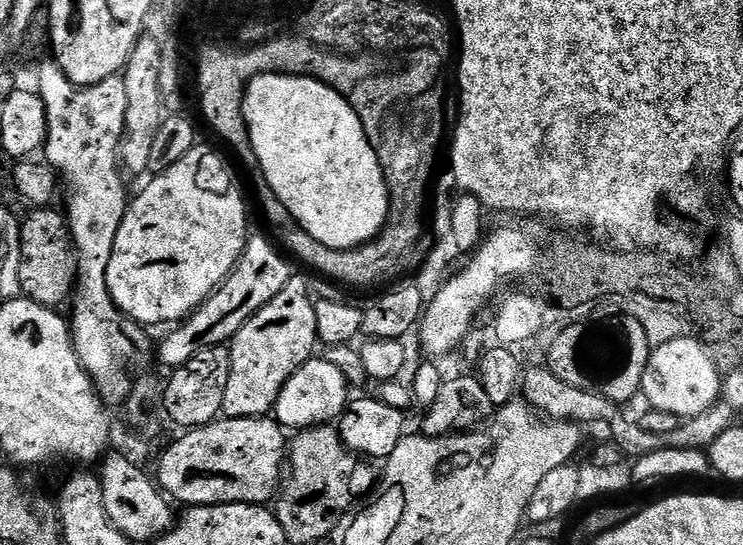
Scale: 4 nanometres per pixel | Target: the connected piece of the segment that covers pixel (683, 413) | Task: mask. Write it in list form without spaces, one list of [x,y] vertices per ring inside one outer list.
[[[681,336],[661,341],[650,353],[640,383],[641,397],[653,411],[670,413],[681,420],[692,419],[716,404],[722,375],[713,364],[706,347],[697,338]]]

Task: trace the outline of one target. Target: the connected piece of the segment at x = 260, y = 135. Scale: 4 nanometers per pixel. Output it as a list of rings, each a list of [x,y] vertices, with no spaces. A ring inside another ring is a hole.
[[[267,72],[261,76],[255,76],[246,85],[244,126],[256,155],[259,175],[268,183],[270,190],[274,190],[274,194],[282,202],[282,206],[296,219],[297,224],[301,228],[305,228],[318,242],[322,242],[322,246],[333,248],[338,252],[351,252],[372,243],[384,231],[384,226],[388,223],[388,187],[384,181],[384,171],[376,157],[373,141],[366,138],[366,134],[362,130],[362,122],[349,104],[347,95],[334,91],[328,85],[324,85],[322,81],[312,77],[285,76],[278,72]]]

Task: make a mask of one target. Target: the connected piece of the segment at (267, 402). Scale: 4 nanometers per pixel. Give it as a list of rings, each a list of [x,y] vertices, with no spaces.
[[[299,278],[289,280],[286,287],[249,318],[230,341],[230,382],[226,382],[223,415],[233,420],[267,417],[276,407],[282,386],[286,386],[286,382],[307,360],[313,359],[315,352],[312,351],[318,348],[317,330],[316,306],[313,297],[308,297],[307,286]]]

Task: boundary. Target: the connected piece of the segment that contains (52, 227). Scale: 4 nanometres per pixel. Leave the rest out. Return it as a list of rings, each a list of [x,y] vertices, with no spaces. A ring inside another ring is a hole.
[[[33,207],[29,216],[20,220],[22,260],[19,267],[21,290],[27,299],[47,308],[67,305],[76,287],[76,254],[68,235],[65,217],[51,212],[51,207]]]

